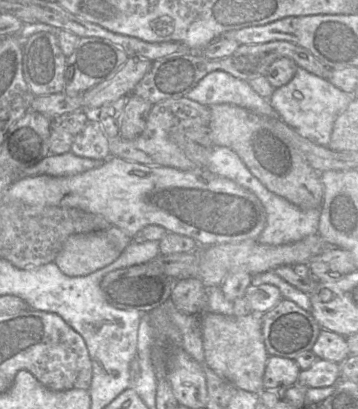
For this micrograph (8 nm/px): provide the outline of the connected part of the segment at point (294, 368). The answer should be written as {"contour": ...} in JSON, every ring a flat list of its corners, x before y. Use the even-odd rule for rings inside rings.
{"contour":[[269,356,263,377,264,390,276,390,298,383,300,367,295,359]]}

